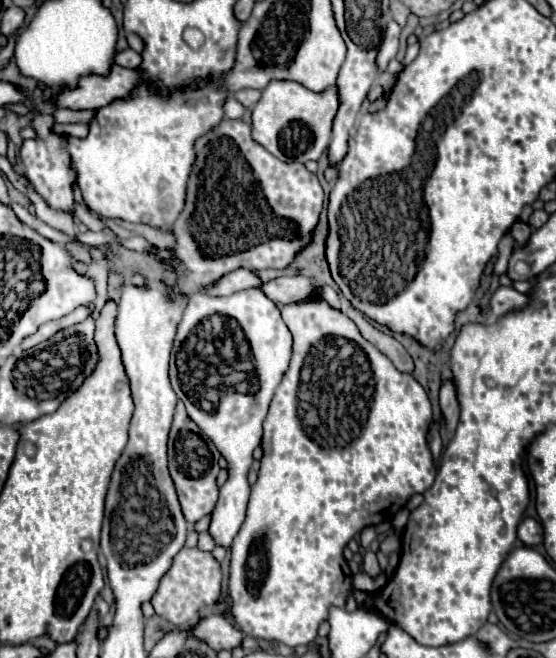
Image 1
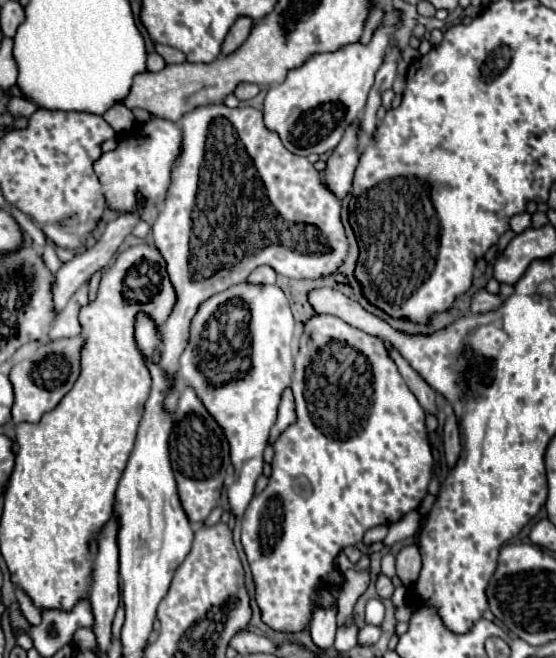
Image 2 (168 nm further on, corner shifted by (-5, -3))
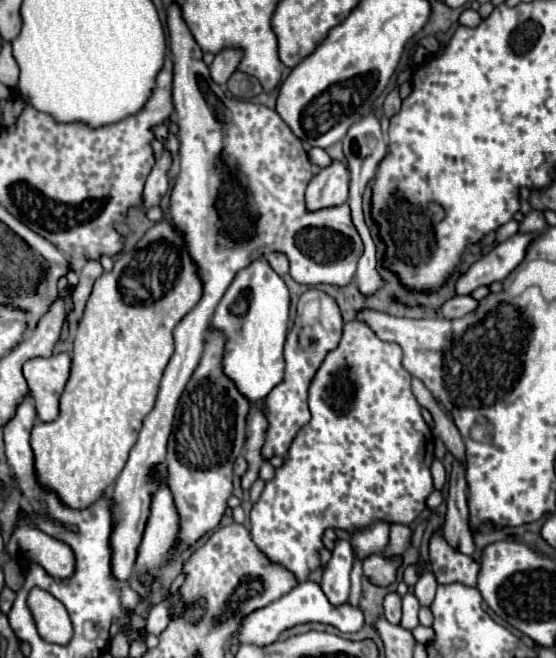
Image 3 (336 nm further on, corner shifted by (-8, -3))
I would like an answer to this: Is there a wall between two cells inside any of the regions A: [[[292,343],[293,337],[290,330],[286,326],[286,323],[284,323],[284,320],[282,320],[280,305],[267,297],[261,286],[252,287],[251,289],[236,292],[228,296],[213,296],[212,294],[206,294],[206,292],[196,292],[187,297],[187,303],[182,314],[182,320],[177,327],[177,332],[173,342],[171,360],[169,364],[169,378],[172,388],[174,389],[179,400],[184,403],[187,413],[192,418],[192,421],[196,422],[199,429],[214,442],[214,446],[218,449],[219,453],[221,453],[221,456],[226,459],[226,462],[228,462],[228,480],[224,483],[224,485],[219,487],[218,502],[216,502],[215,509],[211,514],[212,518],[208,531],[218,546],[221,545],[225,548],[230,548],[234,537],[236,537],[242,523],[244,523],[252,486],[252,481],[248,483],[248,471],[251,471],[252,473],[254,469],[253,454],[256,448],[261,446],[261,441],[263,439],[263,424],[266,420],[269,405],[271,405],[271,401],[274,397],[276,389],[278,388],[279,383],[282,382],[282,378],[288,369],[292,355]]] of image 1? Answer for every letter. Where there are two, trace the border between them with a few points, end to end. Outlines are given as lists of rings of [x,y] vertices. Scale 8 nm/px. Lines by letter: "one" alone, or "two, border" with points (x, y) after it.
A: one

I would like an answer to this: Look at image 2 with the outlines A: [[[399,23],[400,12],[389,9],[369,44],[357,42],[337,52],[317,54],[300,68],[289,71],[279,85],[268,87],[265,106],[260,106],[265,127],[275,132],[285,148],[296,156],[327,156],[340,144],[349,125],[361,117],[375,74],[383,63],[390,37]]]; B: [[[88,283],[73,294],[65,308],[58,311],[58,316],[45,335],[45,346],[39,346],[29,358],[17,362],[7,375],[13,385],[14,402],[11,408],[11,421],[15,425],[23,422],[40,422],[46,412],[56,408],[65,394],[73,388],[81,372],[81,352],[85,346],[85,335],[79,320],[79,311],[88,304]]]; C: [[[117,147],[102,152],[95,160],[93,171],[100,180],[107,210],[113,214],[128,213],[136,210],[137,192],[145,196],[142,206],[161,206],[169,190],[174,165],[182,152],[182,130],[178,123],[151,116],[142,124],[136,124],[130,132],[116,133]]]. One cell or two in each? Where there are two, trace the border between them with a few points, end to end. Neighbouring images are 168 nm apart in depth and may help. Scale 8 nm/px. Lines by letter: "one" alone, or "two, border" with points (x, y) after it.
A: one
B: two, border (81, 334), (64, 337), (47, 341)
C: one

